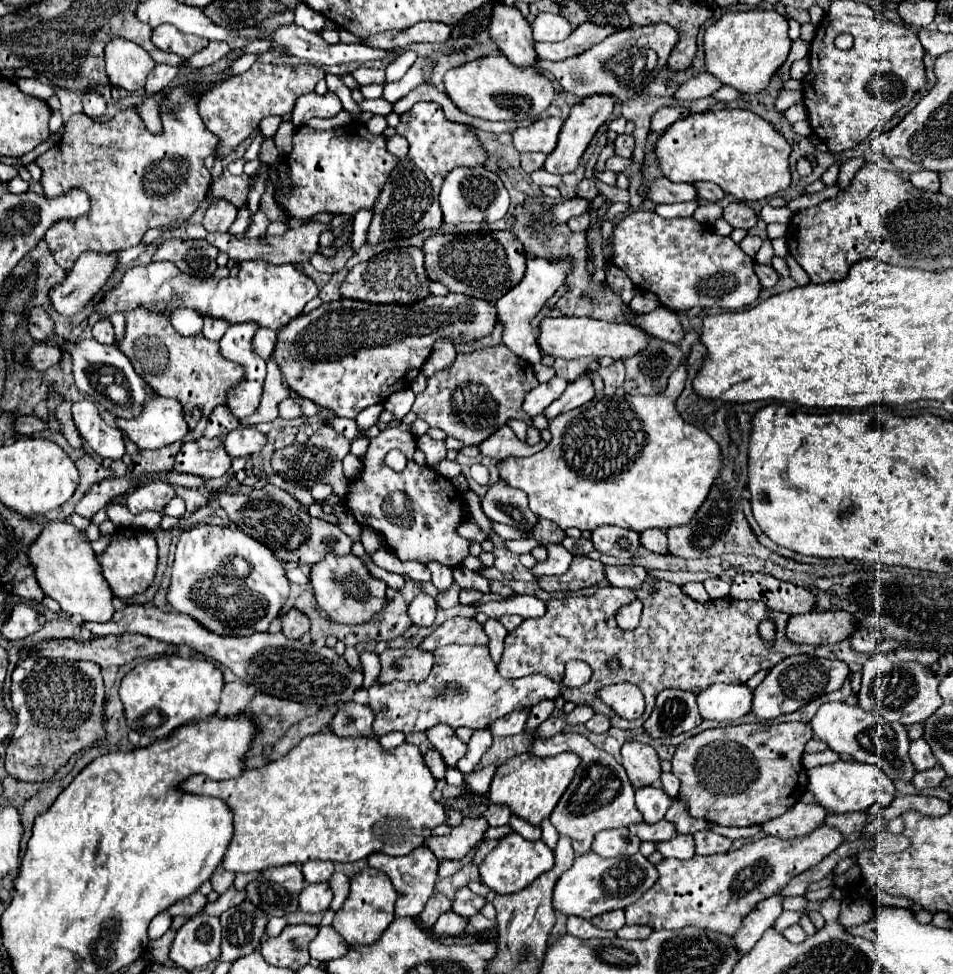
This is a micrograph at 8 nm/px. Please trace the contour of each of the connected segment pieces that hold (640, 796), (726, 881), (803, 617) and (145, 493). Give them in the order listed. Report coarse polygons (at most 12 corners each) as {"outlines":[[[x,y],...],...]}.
{"outlines":[[[657,786],[635,790],[635,804],[647,824],[665,818],[671,798]],[[827,824],[793,840],[665,858],[627,924],[701,926],[741,918],[845,836]],[[847,612],[791,616],[795,644],[835,644],[849,638]],[[165,482],[141,484],[127,496],[133,514],[163,510],[173,496]]]}

